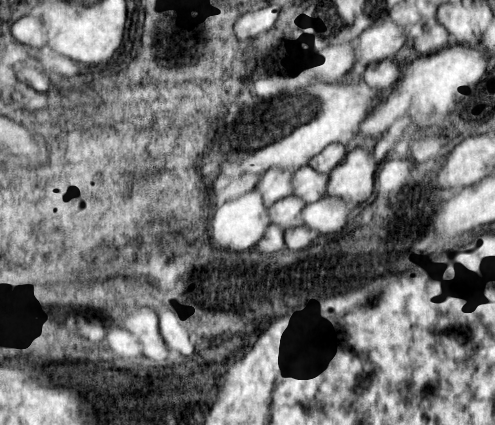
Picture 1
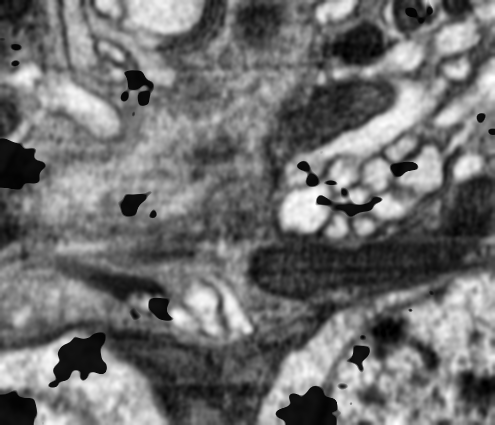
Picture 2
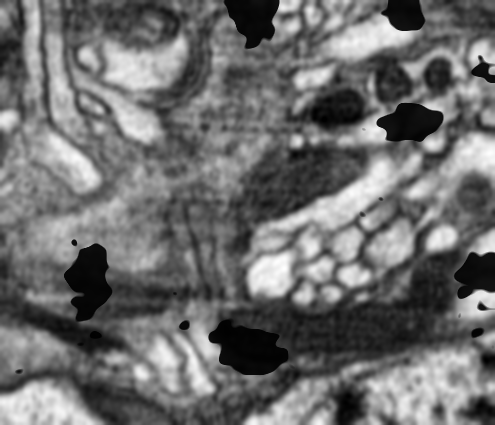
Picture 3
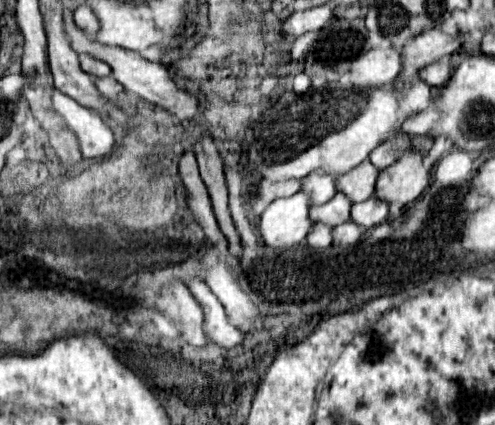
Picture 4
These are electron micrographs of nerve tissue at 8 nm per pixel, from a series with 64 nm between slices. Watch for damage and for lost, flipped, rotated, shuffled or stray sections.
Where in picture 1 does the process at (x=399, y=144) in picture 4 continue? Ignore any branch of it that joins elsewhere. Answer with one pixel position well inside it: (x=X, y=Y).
(x=326, y=163)

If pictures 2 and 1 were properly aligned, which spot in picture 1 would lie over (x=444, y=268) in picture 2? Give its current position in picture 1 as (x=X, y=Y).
(x=379, y=276)

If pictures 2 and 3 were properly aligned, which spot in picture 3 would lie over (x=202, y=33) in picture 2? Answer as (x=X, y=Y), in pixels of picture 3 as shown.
(x=183, y=91)

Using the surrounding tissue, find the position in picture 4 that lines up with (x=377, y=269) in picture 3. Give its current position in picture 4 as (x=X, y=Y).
(x=393, y=203)

